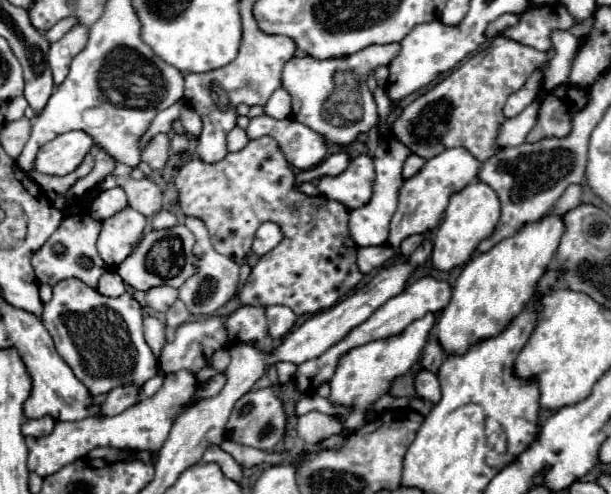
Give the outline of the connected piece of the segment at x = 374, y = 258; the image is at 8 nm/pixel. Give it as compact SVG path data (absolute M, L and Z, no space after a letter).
M379 245L379 247L359 247L357 249L357 265L361 273L371 273L373 269L381 267L387 259L395 257L397 251L391 245Z

